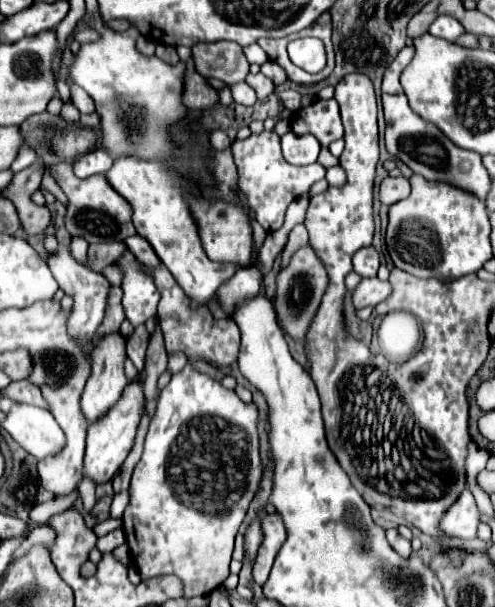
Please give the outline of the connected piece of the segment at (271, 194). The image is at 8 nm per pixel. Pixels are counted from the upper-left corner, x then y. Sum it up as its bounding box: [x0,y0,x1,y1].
[231,131,325,231]

